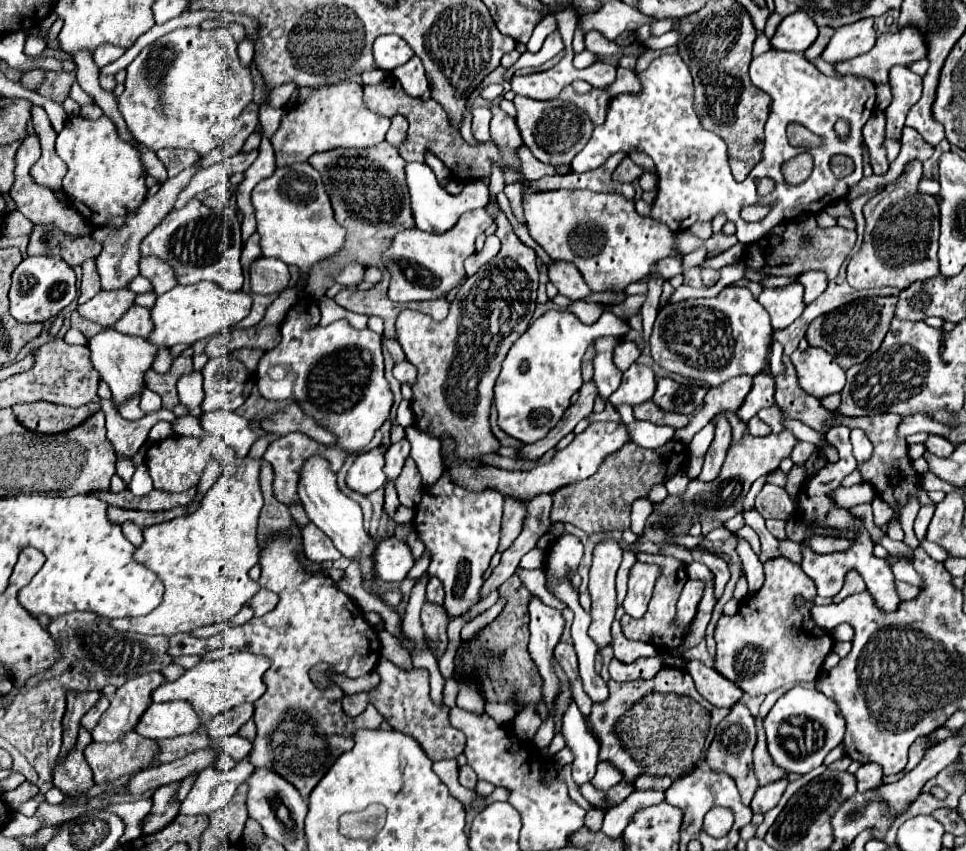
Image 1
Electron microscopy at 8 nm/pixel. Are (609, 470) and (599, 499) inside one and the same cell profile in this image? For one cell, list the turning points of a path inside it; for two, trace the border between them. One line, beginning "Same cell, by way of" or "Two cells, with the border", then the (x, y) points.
Same cell, by way of (600, 488)

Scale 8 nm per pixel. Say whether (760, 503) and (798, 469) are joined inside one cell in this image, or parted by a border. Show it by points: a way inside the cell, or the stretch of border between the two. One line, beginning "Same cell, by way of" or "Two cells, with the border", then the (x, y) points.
Two cells, with the border (784, 488), (787, 491), (787, 494), (789, 494), (789, 496), (795, 500)

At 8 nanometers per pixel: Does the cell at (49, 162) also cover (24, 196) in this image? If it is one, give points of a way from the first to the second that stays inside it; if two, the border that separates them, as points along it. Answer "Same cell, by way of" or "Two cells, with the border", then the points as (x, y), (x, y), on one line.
Two cells, with the border (36, 133), (40, 138), (41, 155), (37, 163), (31, 168), (31, 176), (32, 179), (35, 179), (35, 182), (54, 191)

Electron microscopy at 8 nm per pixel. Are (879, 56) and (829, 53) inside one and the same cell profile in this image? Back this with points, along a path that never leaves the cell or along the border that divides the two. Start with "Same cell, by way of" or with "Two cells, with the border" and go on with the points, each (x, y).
Two cells, with the border (835, 65), (870, 52), (878, 38)

